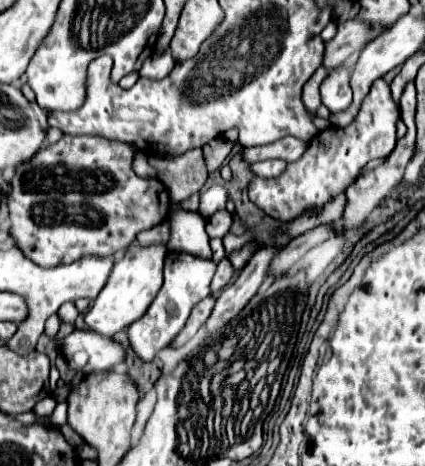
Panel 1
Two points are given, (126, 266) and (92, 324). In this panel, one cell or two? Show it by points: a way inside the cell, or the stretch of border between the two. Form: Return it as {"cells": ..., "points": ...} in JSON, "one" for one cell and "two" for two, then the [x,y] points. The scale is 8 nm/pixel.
{"cells":"one","points":[[91,323]]}

